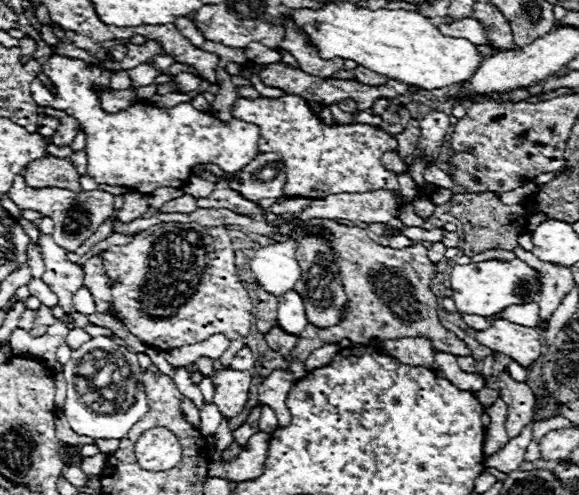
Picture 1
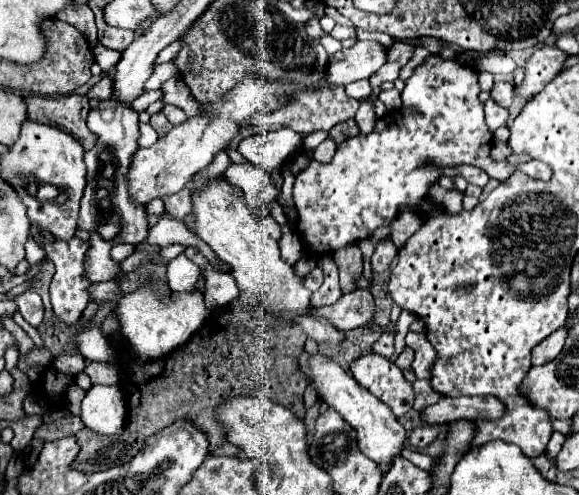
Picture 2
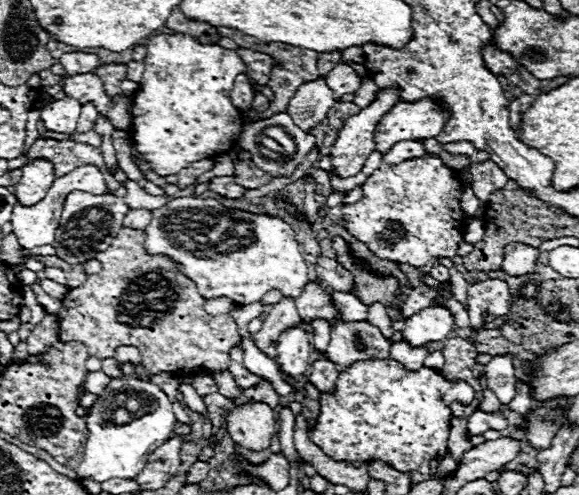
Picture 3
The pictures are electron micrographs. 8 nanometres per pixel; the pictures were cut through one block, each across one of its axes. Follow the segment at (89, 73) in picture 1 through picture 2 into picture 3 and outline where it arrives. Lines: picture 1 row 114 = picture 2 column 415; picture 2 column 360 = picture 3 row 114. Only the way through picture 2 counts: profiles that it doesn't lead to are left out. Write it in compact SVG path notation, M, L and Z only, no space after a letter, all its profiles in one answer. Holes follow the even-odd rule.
M152 36L144 58L144 78L132 94L134 148L158 176L178 174L192 162L228 152L244 128L240 110L230 100L234 78L244 74L244 62L234 50L200 44L196 36Z

